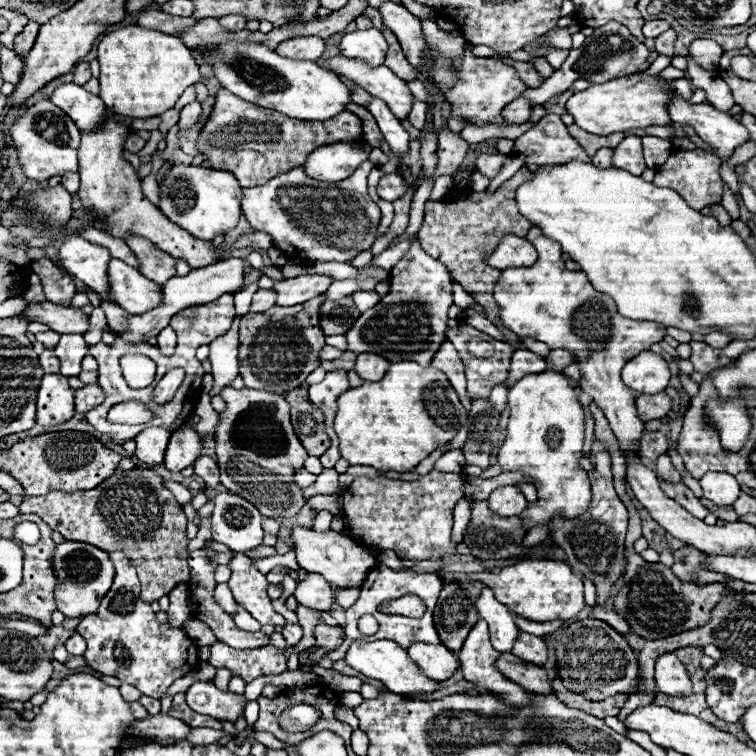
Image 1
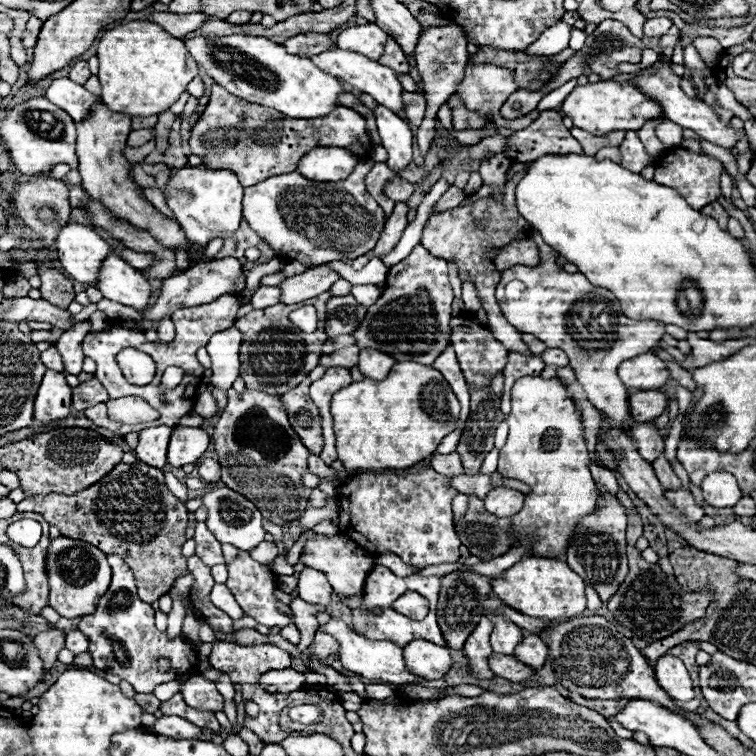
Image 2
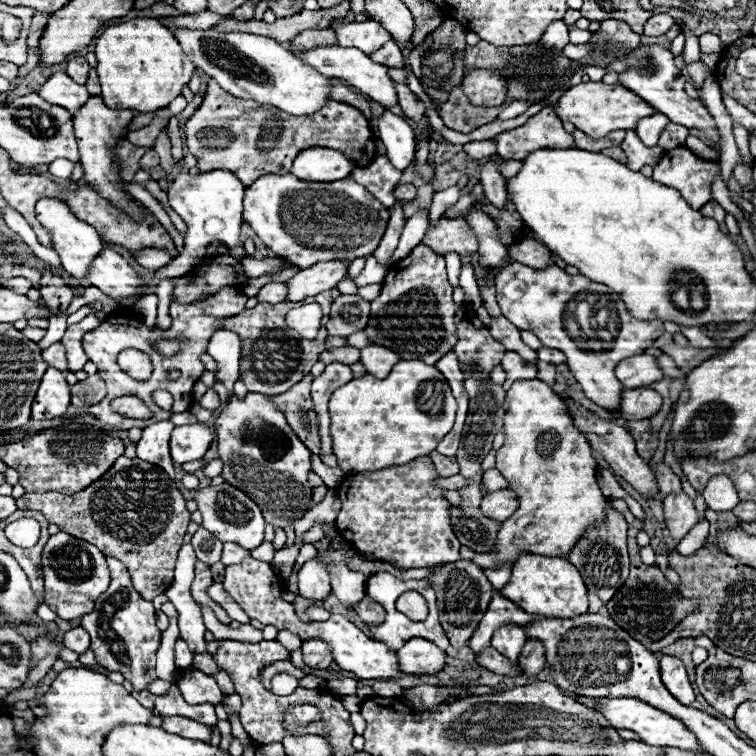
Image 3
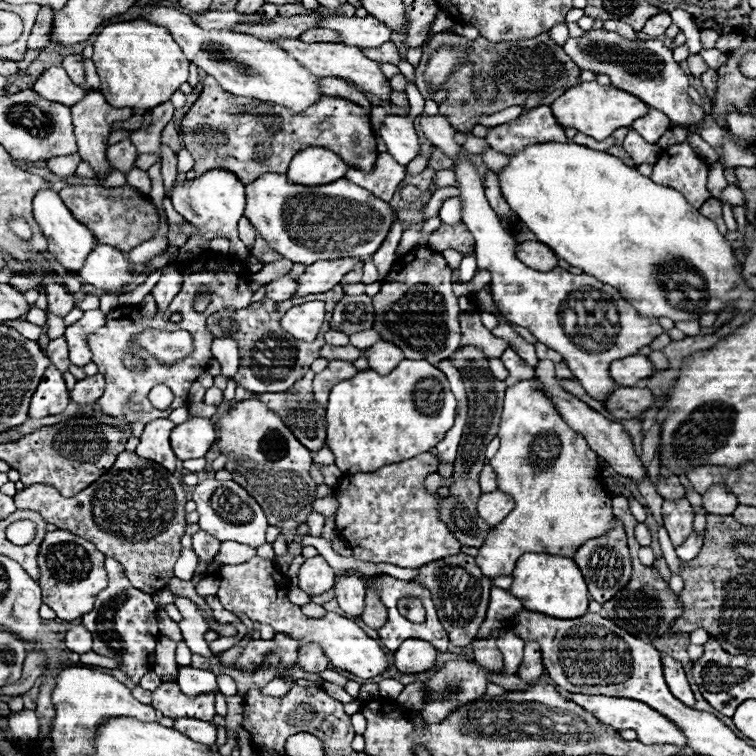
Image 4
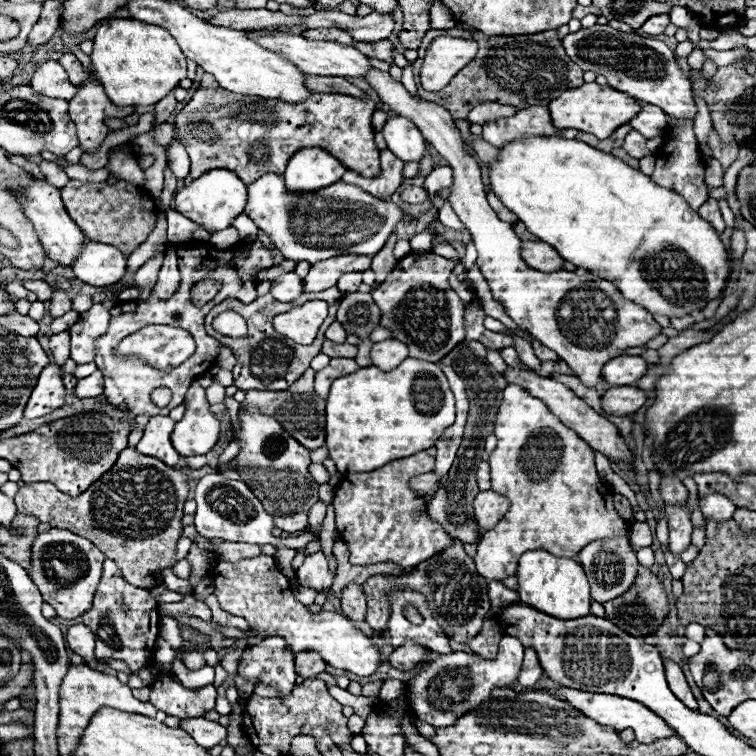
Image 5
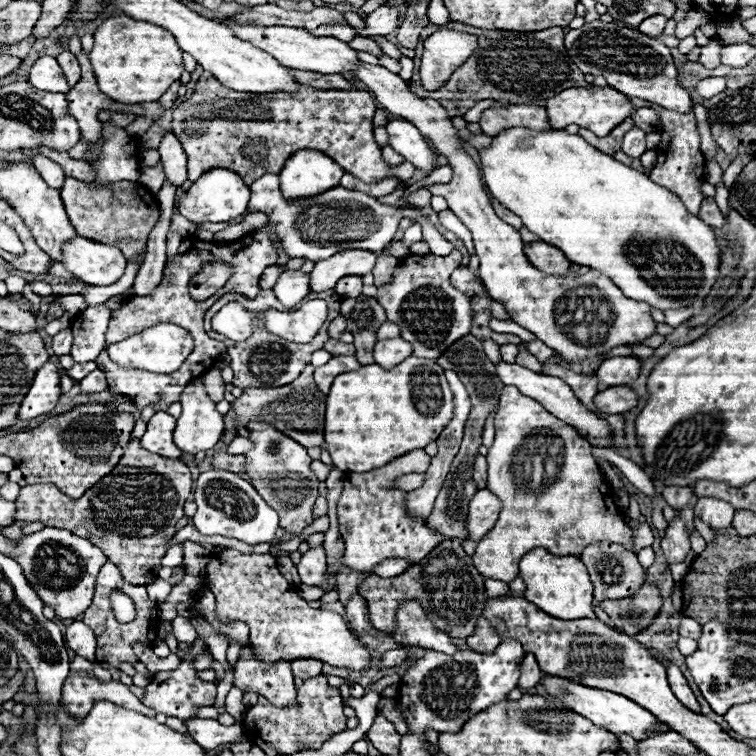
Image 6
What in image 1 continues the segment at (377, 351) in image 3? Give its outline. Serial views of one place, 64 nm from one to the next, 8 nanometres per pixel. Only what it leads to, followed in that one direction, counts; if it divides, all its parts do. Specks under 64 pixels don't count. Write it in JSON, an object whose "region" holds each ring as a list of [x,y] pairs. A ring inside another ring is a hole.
{"region":[[[362,352],[362,354],[358,354],[358,360],[356,360],[356,368],[354,370],[364,380],[382,380],[382,376],[390,368],[390,364],[392,364],[390,360],[378,356],[378,354]]]}

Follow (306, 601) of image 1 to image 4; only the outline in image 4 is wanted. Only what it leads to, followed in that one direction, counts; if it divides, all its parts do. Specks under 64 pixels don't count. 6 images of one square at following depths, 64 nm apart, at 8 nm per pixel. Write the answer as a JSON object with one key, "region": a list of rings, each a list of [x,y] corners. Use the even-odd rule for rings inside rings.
{"region":[[[314,556],[306,558],[306,562],[302,564],[298,572],[298,586],[310,596],[316,596],[330,590],[334,586],[334,578],[336,572],[328,566],[328,562],[322,556]]]}

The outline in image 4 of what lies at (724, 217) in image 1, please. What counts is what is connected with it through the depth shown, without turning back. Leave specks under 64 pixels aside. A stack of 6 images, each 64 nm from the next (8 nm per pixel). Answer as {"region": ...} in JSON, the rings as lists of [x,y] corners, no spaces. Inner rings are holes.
{"region":[[[708,198],[708,200],[702,204],[700,212],[702,212],[706,218],[710,218],[710,220],[716,222],[720,234],[726,234],[726,226],[724,226],[724,220],[722,220],[722,202],[720,202],[720,200]]]}

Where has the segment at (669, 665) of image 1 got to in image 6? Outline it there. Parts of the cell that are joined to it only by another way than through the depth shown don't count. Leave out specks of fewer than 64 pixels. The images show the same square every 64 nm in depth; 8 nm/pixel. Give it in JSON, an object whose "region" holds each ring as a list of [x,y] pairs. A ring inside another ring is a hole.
{"region":[[[670,664],[666,670],[668,670],[668,682],[670,682],[670,688],[672,688],[672,692],[676,694],[676,698],[678,698],[688,710],[692,710],[692,712],[698,714],[698,712],[700,712],[700,704],[698,704],[696,696],[692,694],[692,690],[690,690],[690,686],[688,686],[684,674],[680,672],[680,668],[674,666],[674,664]]]}

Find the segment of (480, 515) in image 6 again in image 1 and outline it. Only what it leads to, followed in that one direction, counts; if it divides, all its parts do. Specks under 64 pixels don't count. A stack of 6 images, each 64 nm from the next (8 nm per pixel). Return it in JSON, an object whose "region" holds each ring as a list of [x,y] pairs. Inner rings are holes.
{"region":[[[514,486],[496,488],[488,496],[488,508],[492,512],[496,512],[498,516],[518,516],[526,508],[526,504],[528,502],[526,502],[524,494]]]}

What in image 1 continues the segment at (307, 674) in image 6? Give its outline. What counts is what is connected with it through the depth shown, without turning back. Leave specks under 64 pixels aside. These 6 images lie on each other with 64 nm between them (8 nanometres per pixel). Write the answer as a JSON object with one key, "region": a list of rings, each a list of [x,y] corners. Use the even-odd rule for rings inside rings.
{"region":[[[322,622],[316,626],[316,646],[326,648],[326,652],[336,650],[343,643],[344,630],[342,627],[331,627]]]}

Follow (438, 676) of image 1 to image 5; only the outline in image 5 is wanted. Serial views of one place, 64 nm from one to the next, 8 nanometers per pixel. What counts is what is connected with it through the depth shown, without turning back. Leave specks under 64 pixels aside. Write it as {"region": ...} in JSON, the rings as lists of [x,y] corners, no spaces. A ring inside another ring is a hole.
{"region":[[[406,642],[404,646],[398,646],[390,658],[388,658],[388,664],[392,664],[394,668],[398,670],[412,670],[416,668],[418,664],[426,662],[428,660],[428,650],[420,644],[414,644],[414,642]]]}

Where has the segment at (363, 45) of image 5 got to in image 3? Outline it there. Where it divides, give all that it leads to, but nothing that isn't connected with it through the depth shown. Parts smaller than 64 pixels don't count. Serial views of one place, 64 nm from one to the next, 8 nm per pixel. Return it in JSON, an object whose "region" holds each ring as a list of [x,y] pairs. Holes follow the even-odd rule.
{"region":[[[394,40],[386,42],[382,48],[378,48],[376,52],[370,54],[370,58],[378,64],[384,64],[384,66],[392,66],[392,68],[404,68],[404,56],[402,56],[402,50],[396,46]]]}

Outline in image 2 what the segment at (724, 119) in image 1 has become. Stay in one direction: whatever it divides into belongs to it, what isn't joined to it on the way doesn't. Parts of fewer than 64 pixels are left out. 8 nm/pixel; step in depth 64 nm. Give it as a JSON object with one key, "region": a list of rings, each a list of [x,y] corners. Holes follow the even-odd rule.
{"region":[[[660,54],[656,64],[658,64],[658,70],[656,70],[654,74],[644,74],[648,68],[642,68],[638,74],[632,76],[630,82],[632,82],[638,90],[642,90],[648,98],[652,98],[654,102],[658,102],[660,108],[662,108],[664,118],[668,118],[670,122],[676,122],[676,124],[680,124],[682,128],[690,128],[690,130],[698,132],[704,140],[708,140],[708,142],[712,142],[712,144],[718,144],[718,146],[724,146],[724,148],[732,148],[732,146],[738,142],[738,138],[740,138],[740,136],[736,134],[736,130],[734,130],[732,126],[722,124],[720,118],[712,112],[712,108],[706,106],[702,100],[690,98],[690,96],[686,96],[686,94],[682,92],[682,88],[680,88],[680,80],[682,80],[682,78],[672,72],[672,60],[670,60],[668,56]]]}

